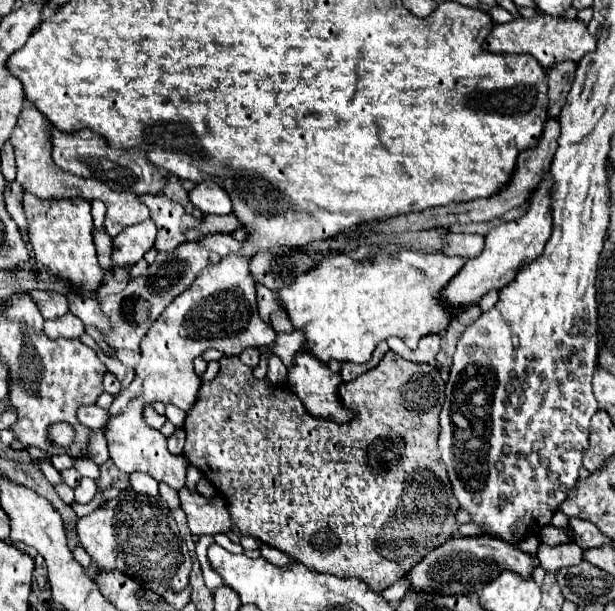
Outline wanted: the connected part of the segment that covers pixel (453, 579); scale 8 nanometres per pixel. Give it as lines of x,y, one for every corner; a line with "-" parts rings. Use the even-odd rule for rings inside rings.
456,536
446,544
438,546
434,552
430,552
426,560
418,562
406,574
406,578
410,580
414,590
438,592
438,594
462,594
464,590
480,592
490,580
500,576
504,570
516,572
524,580
530,580
538,566
540,562
534,556
524,554
512,544
504,544
504,540
490,540
490,536
472,536
472,538

